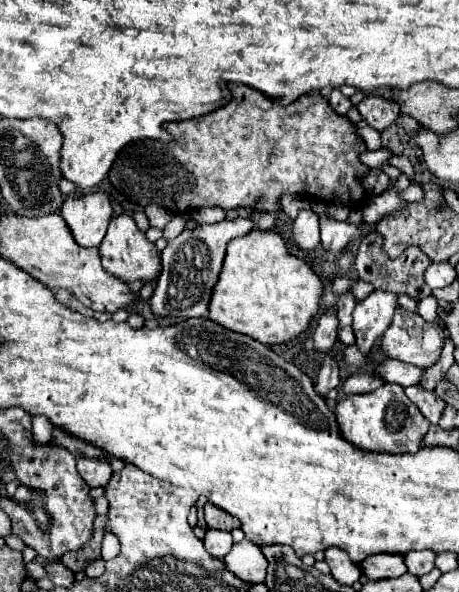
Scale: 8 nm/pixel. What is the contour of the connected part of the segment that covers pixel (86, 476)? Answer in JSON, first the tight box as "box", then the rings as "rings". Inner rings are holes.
{"box":[77,458,113,488],"rings":[[[79,458],[77,472],[85,480],[85,484],[89,484],[91,488],[105,486],[113,474],[107,460],[91,460],[91,458]]]}

